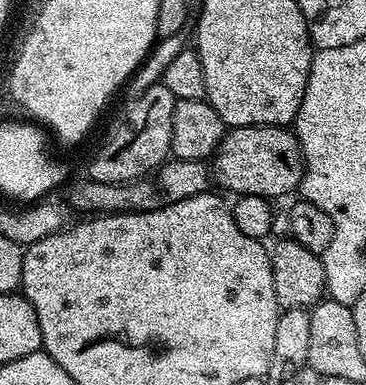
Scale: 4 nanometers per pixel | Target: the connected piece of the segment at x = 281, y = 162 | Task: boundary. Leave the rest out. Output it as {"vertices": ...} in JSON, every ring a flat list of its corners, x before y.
{"vertices":[[232,127,224,134,223,142,213,156,213,175,217,183,224,187,222,190,232,191,232,196,256,195,278,201,282,195,287,195,290,191,299,191,299,182,303,179,301,145,294,130,287,127]]}

